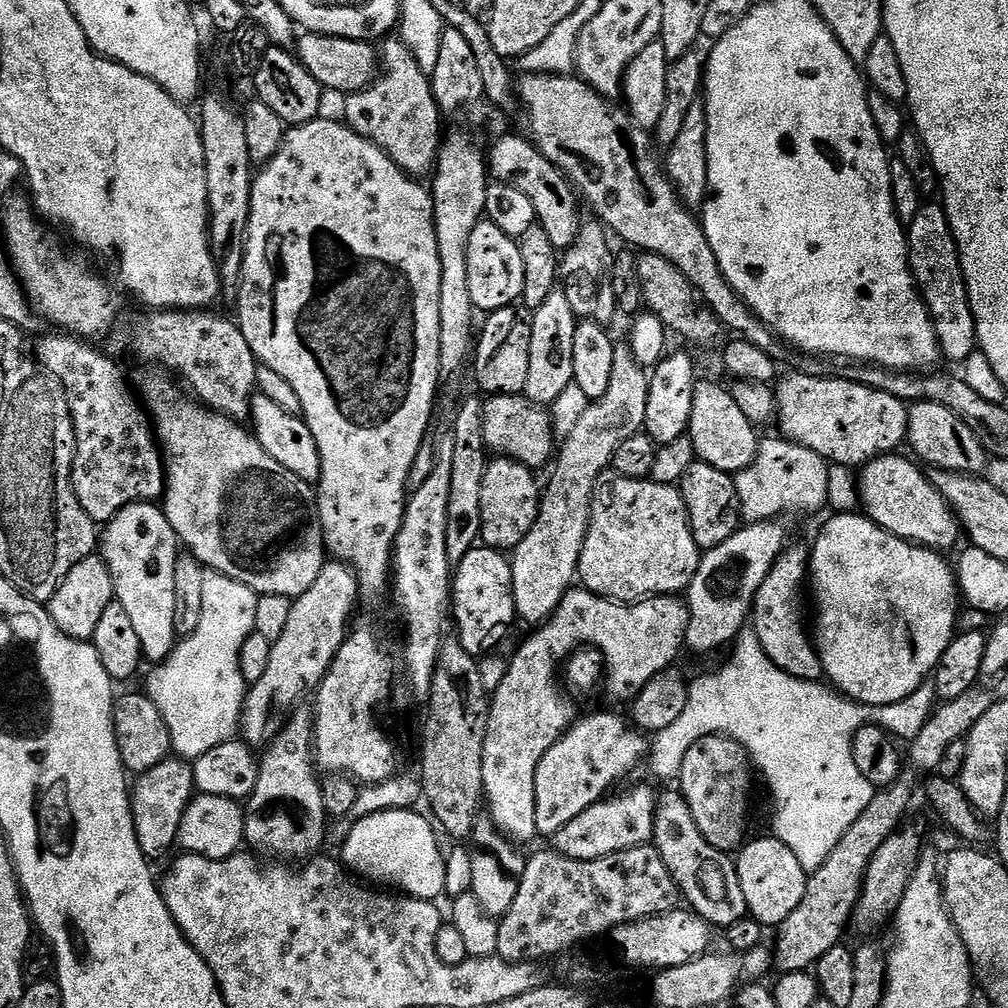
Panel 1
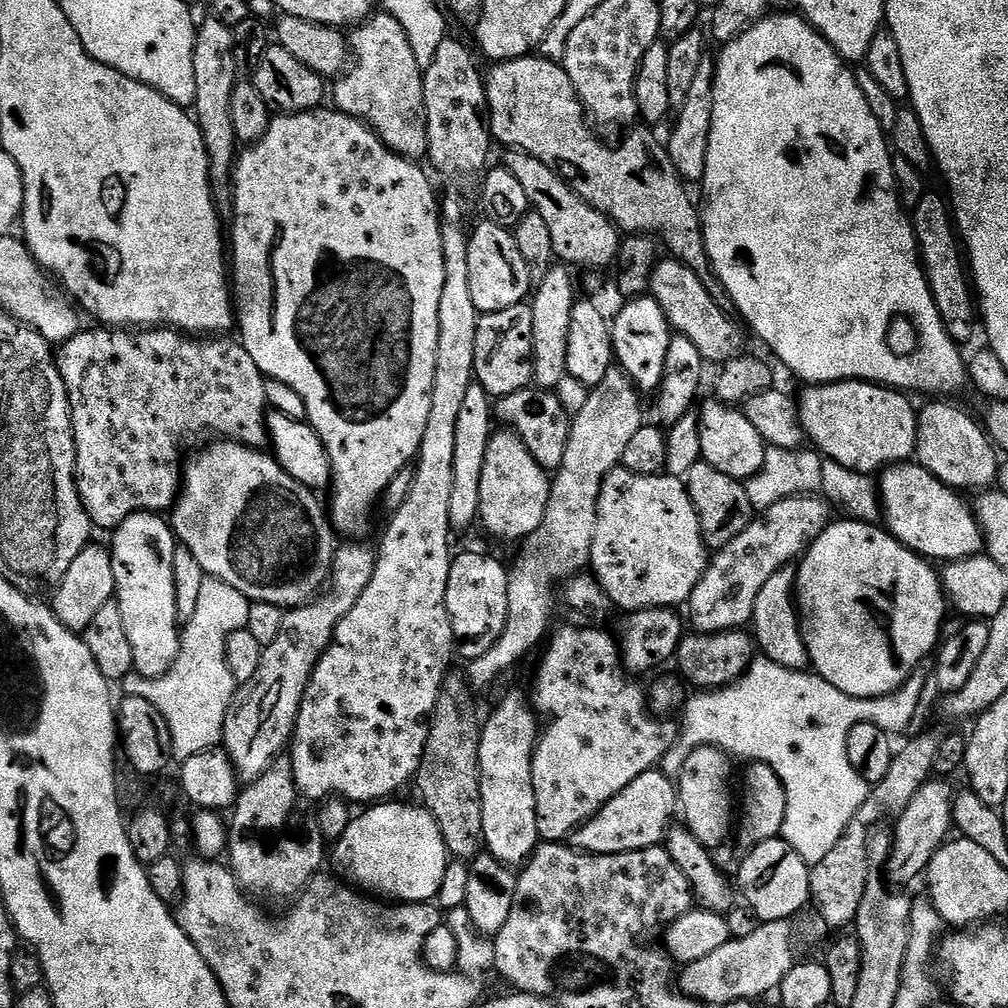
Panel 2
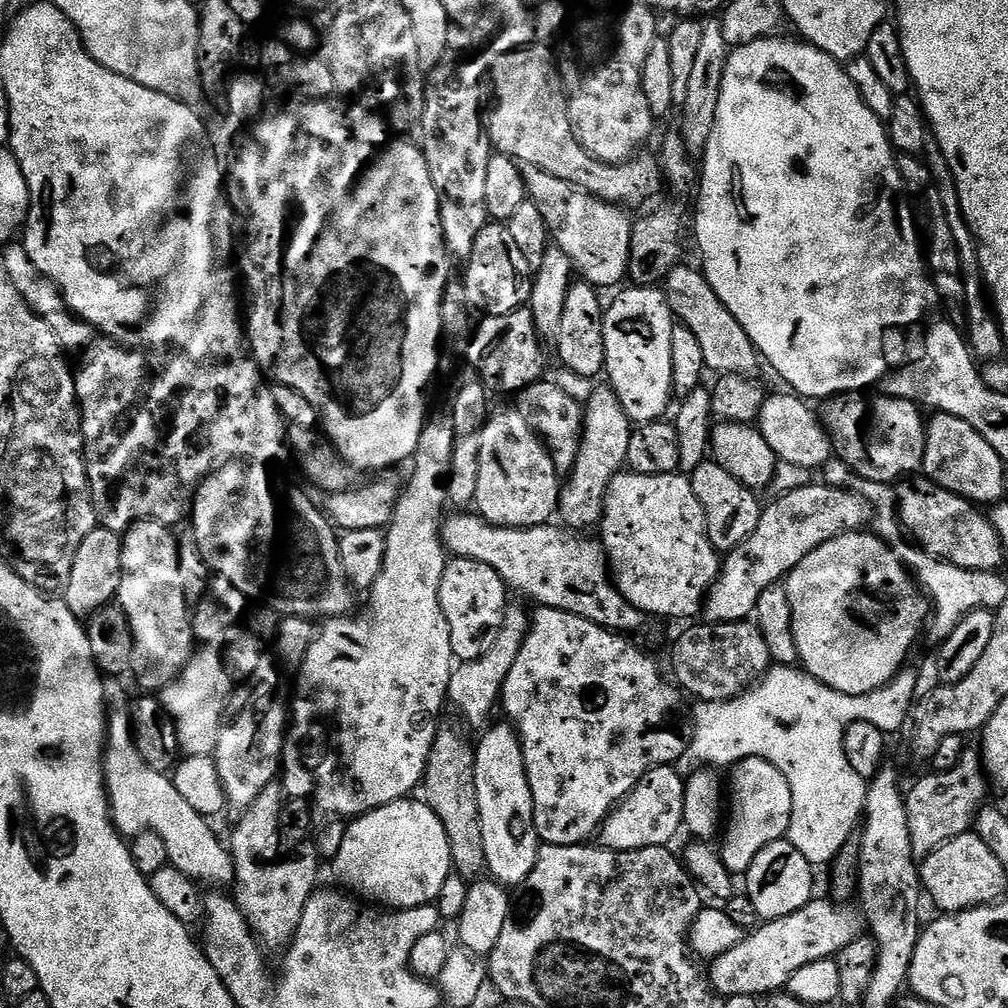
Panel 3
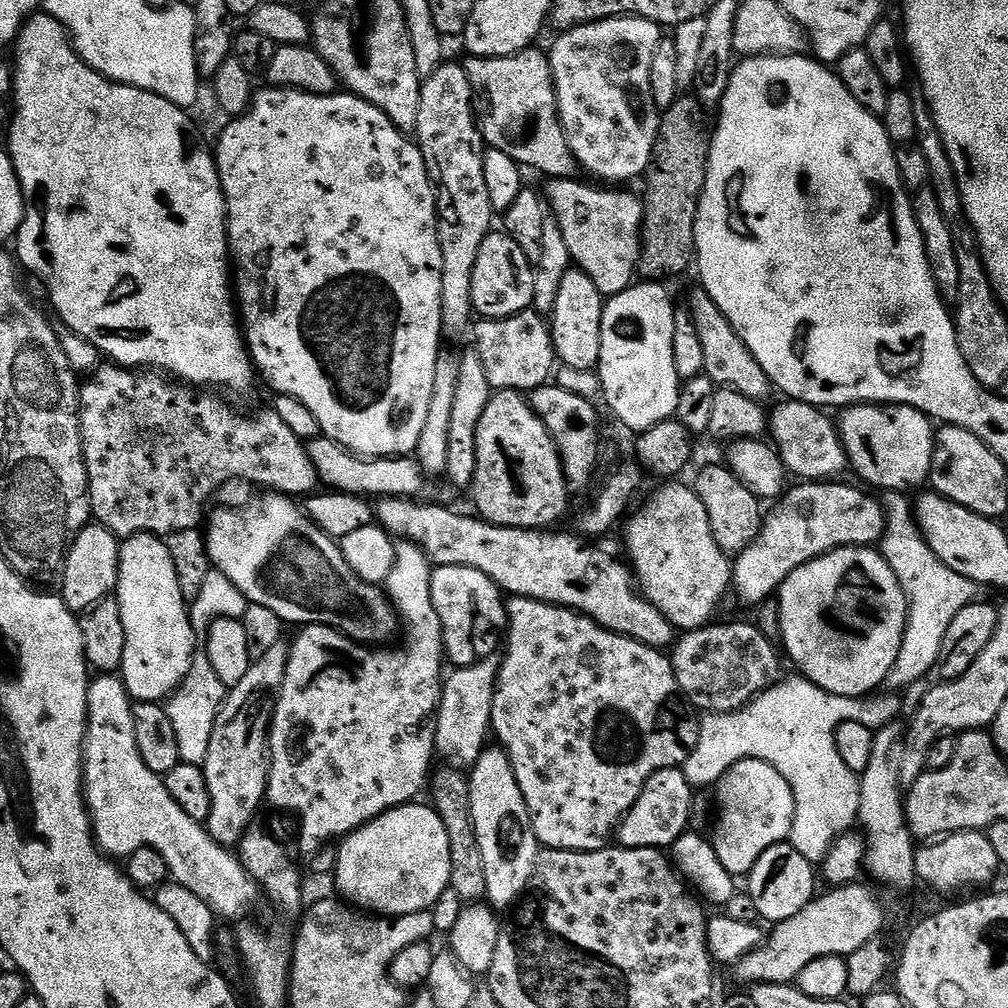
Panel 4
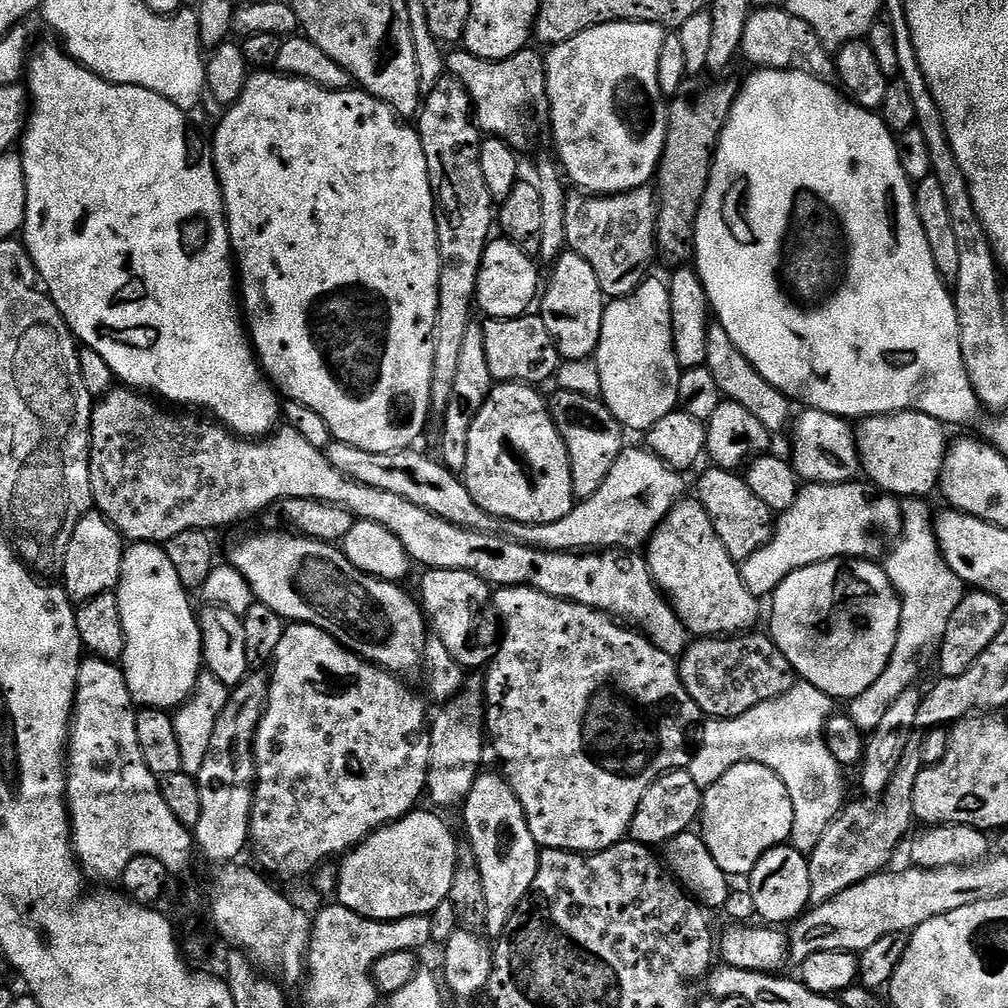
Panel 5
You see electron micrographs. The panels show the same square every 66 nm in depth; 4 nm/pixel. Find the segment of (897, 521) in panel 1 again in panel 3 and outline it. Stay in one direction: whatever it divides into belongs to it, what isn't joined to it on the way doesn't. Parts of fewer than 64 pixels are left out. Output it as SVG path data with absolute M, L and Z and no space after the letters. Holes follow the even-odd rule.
M916 479L896 488L900 523L905 533L925 552L948 564L966 570L997 571L999 564L1006 560L1006 553L987 515L971 500L938 486L933 480Z

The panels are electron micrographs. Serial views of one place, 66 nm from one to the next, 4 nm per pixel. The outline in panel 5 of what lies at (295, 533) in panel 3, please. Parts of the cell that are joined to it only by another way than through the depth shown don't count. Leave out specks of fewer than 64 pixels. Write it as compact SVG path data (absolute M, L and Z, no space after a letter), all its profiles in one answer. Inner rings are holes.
M260 532L257 536L248 536L232 552L230 563L238 569L242 578L250 586L253 597L259 603L270 606L285 622L309 624L326 630L342 647L361 656L377 668L384 669L401 678L409 678L419 670L424 675L424 688L439 702L447 702L453 696L460 695L466 684L466 672L442 642L430 638L430 625L423 607L417 597L400 589L399 583L380 580L376 576L358 570L345 557L335 544L321 540L311 540L309 536L284 532Z

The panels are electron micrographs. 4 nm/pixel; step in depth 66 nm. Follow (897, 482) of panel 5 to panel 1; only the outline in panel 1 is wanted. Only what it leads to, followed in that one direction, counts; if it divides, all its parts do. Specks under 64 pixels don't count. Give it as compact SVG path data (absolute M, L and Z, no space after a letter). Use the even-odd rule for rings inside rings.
M793 372L793 376L781 379L774 388L775 419L778 424L780 420L783 439L814 450L814 454L829 464L841 464L853 470L879 456L895 453L899 449L896 447L907 441L909 405L905 401L882 390L855 384L853 380L831 380L828 374L809 376L807 372Z

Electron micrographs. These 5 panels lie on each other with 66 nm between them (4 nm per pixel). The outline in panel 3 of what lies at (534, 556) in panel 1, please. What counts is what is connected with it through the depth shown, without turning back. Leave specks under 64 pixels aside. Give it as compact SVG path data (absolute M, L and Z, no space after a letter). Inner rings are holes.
M610 386L593 387L590 398L584 404L584 433L578 458L560 490L558 520L564 528L584 534L589 531L587 528L595 529L599 525L604 516L606 490L615 476L625 471L628 462L626 450L630 450L633 427L615 390ZM516 602L509 603L502 618L502 626L497 630L495 638L482 654L482 658L466 660L453 667L448 698L451 707L456 707L464 715L466 723L485 723L484 725L487 725L493 719L493 717L491 718L492 711L495 708L497 711L498 705L501 703L506 674L510 674L510 666L514 666L514 661L518 659L518 650L522 648L529 623L529 609L524 609Z

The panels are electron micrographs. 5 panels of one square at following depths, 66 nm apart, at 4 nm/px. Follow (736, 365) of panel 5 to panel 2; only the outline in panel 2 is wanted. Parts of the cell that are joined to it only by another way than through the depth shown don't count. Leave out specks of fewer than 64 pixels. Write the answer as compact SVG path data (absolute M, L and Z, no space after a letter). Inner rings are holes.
M657 259L652 272L650 296L662 308L671 331L675 335L690 338L698 354L702 354L709 365L719 366L741 355L743 348L740 347L744 344L744 336L740 333L741 325L735 319L732 321L733 317L724 312L722 306L714 302L714 298L710 298L710 290L706 290L701 273L690 270L680 260Z

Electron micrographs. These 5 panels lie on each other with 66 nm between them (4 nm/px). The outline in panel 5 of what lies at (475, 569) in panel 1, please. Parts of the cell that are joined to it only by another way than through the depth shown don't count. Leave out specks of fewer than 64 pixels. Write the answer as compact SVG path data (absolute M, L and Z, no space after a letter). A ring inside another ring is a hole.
M433 568L423 574L425 576L420 580L418 596L435 639L440 640L446 650L450 650L461 668L487 669L502 636L502 625L494 607L493 589L485 580L466 570Z

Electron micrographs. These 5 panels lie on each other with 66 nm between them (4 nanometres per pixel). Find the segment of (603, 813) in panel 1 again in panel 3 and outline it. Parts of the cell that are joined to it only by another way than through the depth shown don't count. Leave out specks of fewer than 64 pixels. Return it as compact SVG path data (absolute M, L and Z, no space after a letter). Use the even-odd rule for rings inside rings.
M663 764L647 772L600 825L599 847L609 848L612 852L629 852L671 845L671 840L684 828L685 777L679 776L676 770L671 764Z

